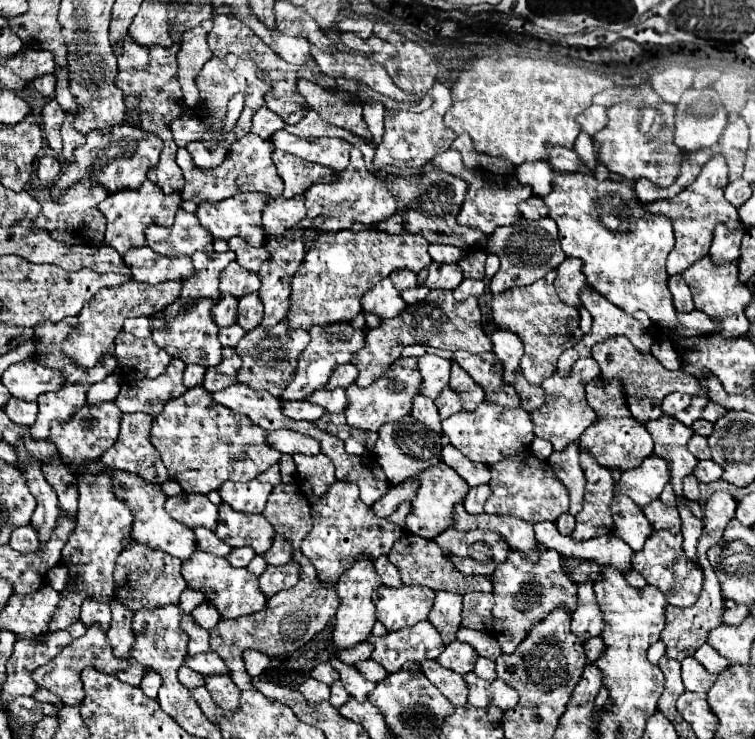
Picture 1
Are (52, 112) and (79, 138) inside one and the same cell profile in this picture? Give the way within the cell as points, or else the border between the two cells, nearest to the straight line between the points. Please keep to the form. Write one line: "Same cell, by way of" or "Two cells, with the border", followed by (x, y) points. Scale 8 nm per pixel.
Two cells, with the border (61, 157), (63, 152), (63, 140), (60, 130), (61, 125), (63, 124), (63, 121), (65, 121), (66, 118)

